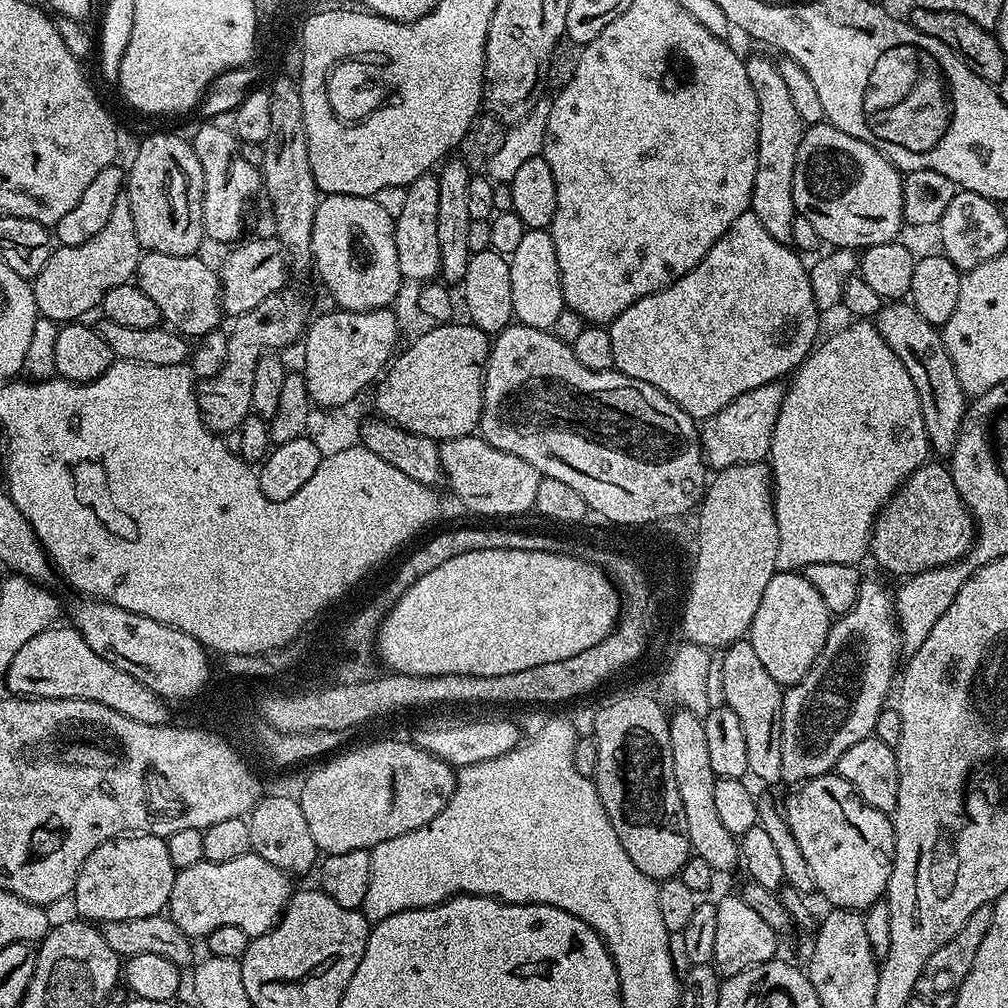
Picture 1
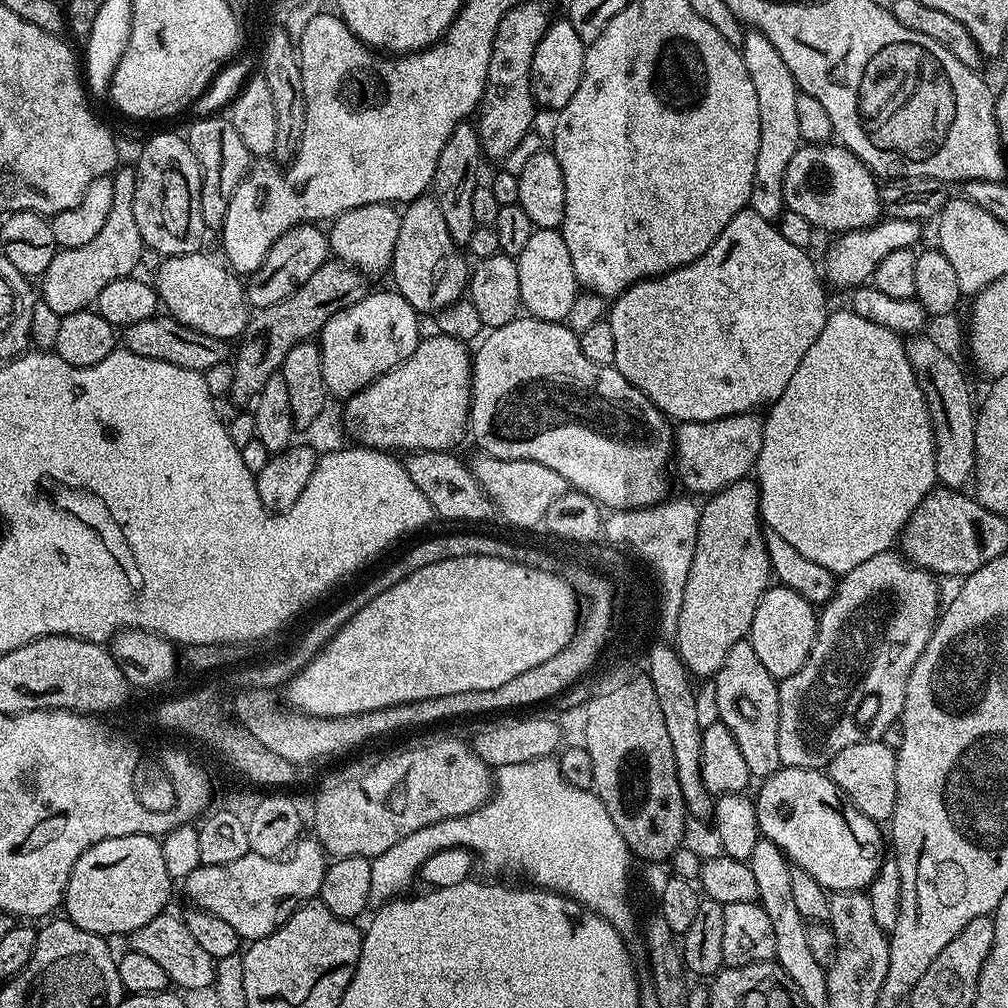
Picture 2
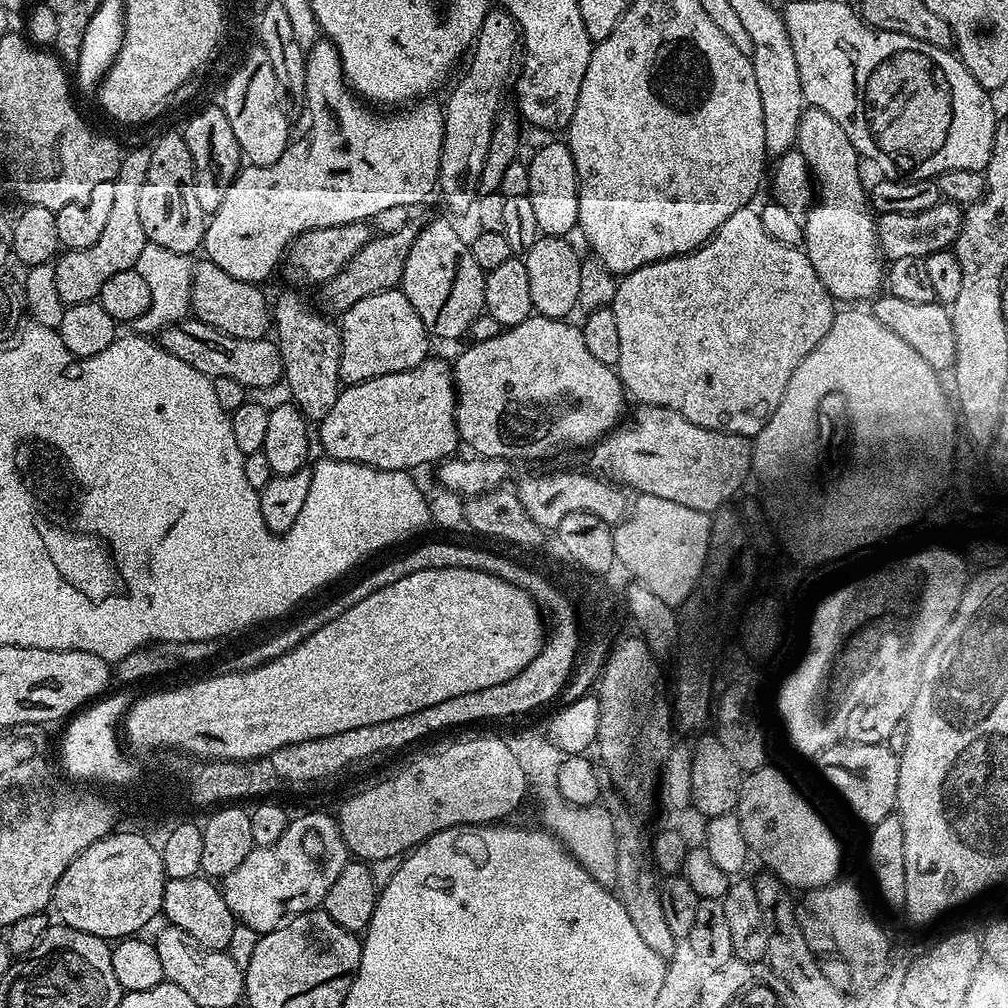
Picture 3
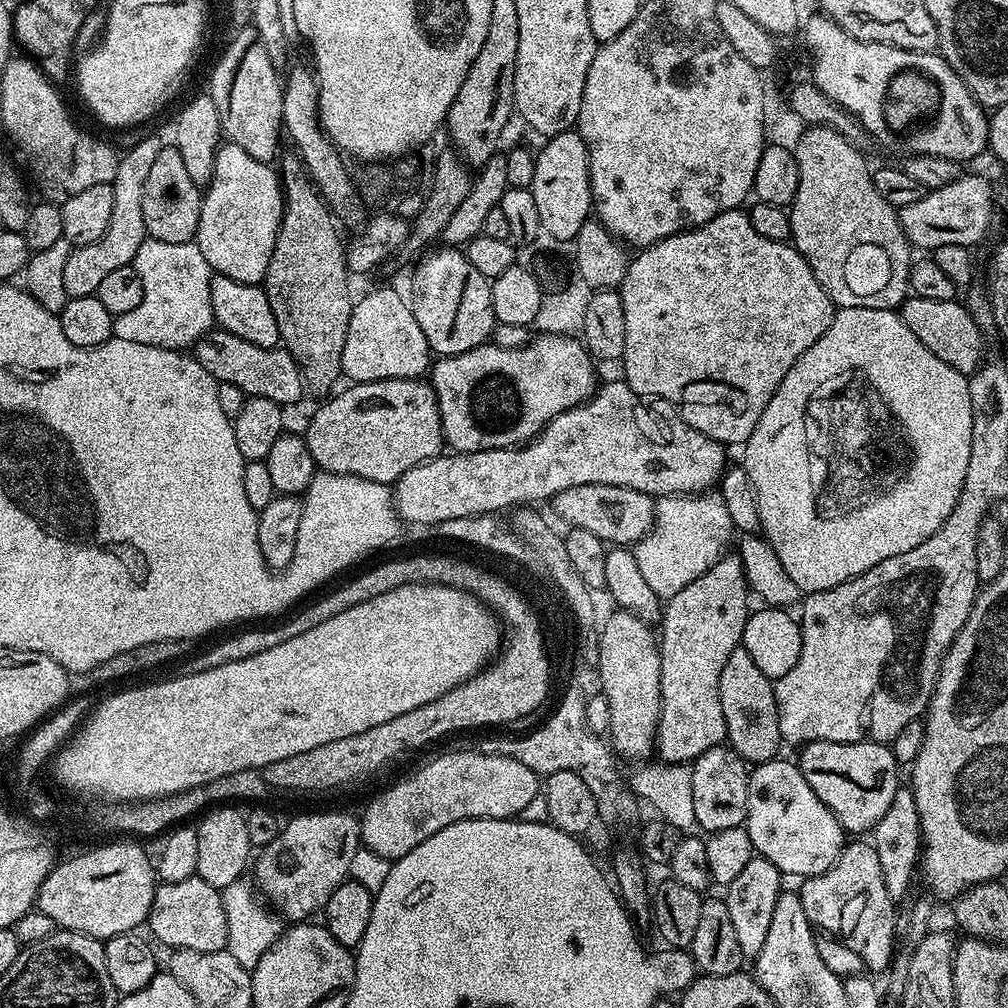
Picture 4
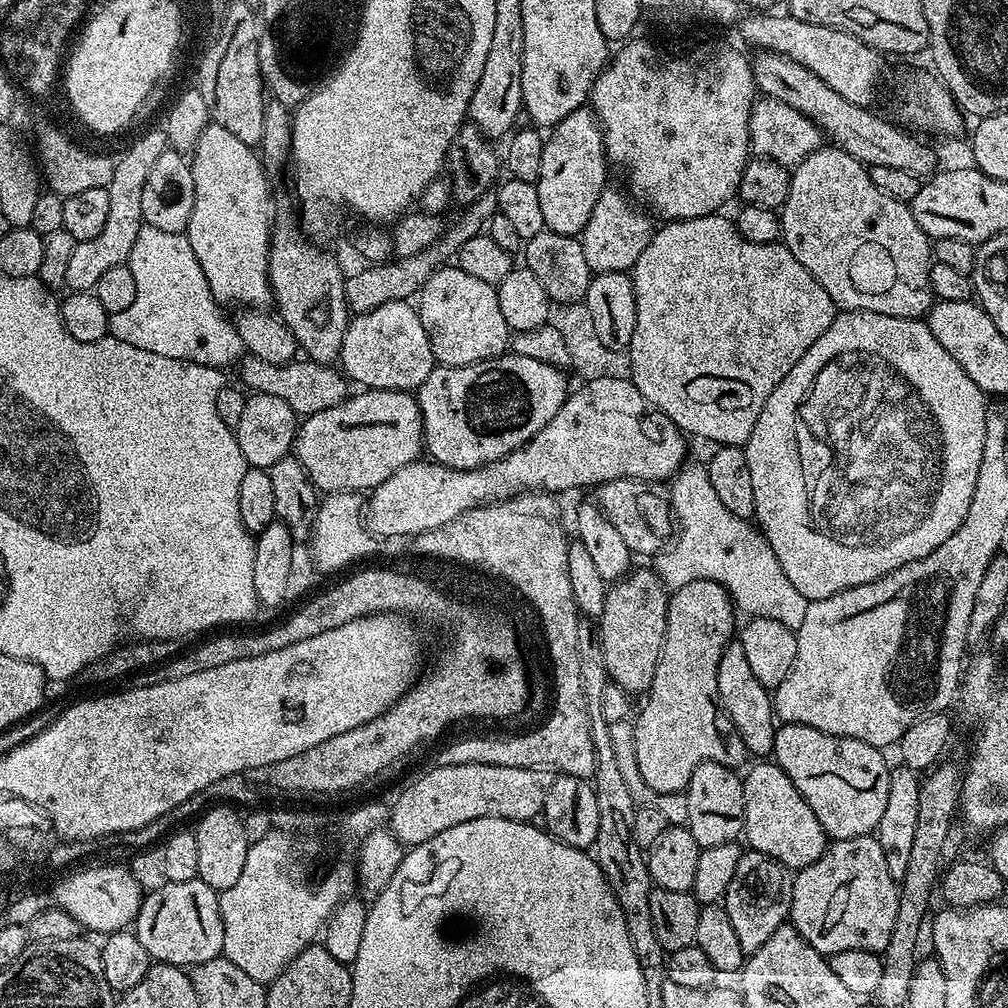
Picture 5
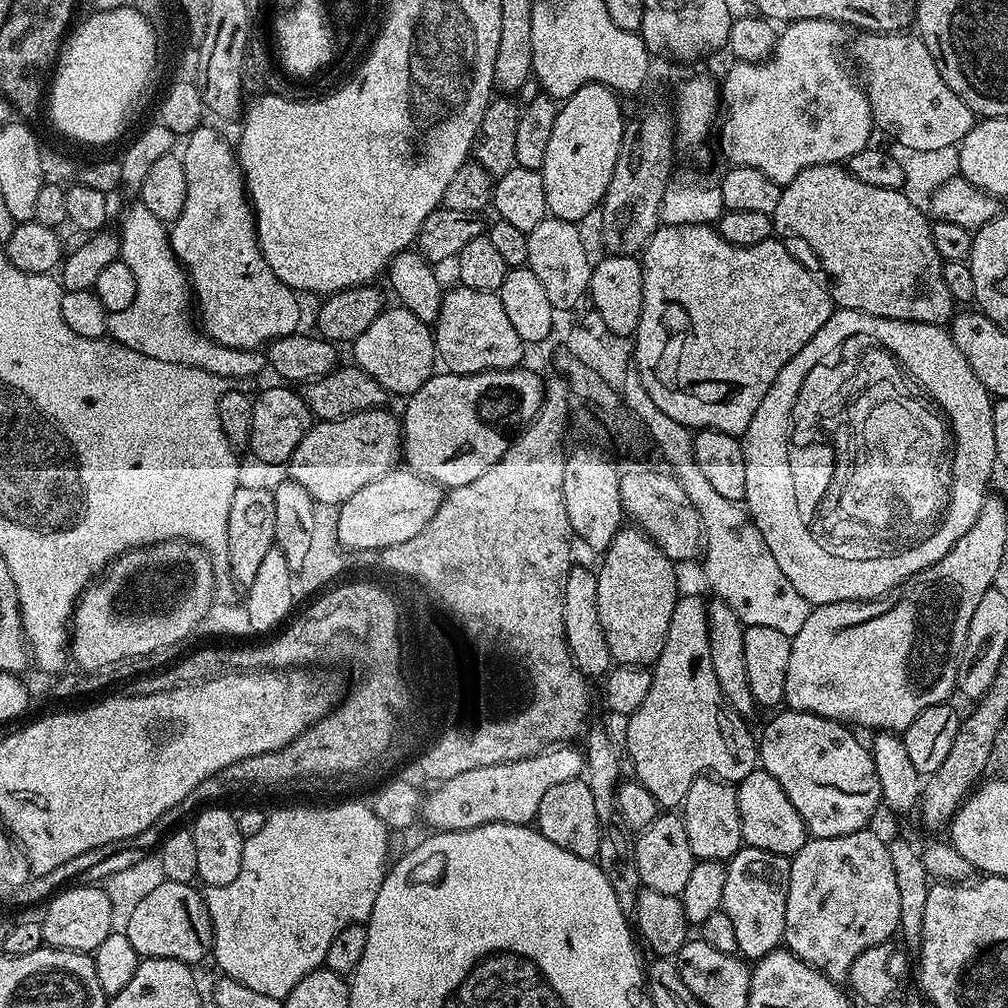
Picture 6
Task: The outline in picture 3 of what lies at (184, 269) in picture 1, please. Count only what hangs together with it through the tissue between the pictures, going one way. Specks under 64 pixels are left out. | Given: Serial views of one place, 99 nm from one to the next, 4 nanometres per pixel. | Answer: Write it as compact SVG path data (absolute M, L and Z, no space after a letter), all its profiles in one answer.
M204 258L201 261L193 270L191 315L206 326L214 326L222 334L230 334L234 338L265 339L270 332L270 300L264 297L263 287L248 284L238 278L230 278L230 274L226 274L226 270L222 270L222 266L218 266L213 260Z

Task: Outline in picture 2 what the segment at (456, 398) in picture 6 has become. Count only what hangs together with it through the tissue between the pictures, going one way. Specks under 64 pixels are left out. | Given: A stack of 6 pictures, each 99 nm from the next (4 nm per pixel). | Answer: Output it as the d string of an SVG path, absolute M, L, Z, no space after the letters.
M521 314L515 320L506 322L506 326L491 329L479 344L480 349L475 349L472 362L472 409L468 415L468 423L471 439L476 439L481 453L507 460L542 462L542 466L550 466L550 470L558 470L558 474L562 474L562 478L566 478L573 489L586 493L590 498L594 498L597 504L608 510L645 508L660 503L669 495L668 472L670 461L674 456L674 428L669 417L665 416L658 406L654 406L654 402L650 402L650 398L646 398L642 390L635 388L615 366L590 362L590 358L582 354L579 335L571 332L567 323L542 321L529 314Z

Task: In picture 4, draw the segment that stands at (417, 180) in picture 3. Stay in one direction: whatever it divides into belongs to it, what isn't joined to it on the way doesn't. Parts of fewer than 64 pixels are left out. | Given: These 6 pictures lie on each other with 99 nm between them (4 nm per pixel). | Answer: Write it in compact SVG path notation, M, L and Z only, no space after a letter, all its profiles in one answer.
M231 142L221 143L216 149L212 178L208 181L200 202L200 217L194 237L213 273L234 278L243 284L259 285L266 274L266 266L270 262L270 254L274 250L283 217L284 190L277 169L272 166L250 166L246 150Z

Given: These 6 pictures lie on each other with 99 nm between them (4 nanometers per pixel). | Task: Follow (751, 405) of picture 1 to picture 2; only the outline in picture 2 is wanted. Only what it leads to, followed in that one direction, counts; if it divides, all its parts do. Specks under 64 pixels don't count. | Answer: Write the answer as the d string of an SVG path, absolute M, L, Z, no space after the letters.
M752 412L710 422L681 423L674 432L674 472L692 492L721 492L735 480L743 480L755 469L762 450L763 419Z

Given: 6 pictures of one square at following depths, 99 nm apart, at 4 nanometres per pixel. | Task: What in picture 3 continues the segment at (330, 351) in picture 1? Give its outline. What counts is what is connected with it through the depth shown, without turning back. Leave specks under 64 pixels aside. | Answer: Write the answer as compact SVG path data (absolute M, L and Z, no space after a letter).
M399 290L370 294L370 298L362 298L362 302L354 302L354 306L350 306L350 310L346 310L339 317L338 327L340 329L340 378L345 385L366 382L382 374L394 374L413 368L421 364L429 355L428 331L424 328L422 318L418 318L418 310L410 306L410 302Z

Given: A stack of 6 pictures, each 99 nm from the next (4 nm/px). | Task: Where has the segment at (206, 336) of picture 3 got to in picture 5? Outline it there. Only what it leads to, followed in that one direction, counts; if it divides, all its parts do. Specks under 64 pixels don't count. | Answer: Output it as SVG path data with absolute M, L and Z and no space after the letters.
M248 354L239 361L238 368L245 389L282 398L282 402L286 402L286 406L290 406L300 418L318 414L318 410L330 410L330 406L338 406L350 395L350 384L343 371L307 358L297 358L289 364L271 364Z

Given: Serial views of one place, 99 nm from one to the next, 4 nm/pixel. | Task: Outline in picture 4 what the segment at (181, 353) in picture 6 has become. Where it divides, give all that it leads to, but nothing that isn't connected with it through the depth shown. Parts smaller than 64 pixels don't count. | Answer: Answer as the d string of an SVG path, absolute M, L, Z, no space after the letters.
M145 237L132 265L138 270L142 281L143 300L134 310L113 317L112 332L115 339L186 350L213 329L215 320L209 288L214 273L195 241L170 243Z

